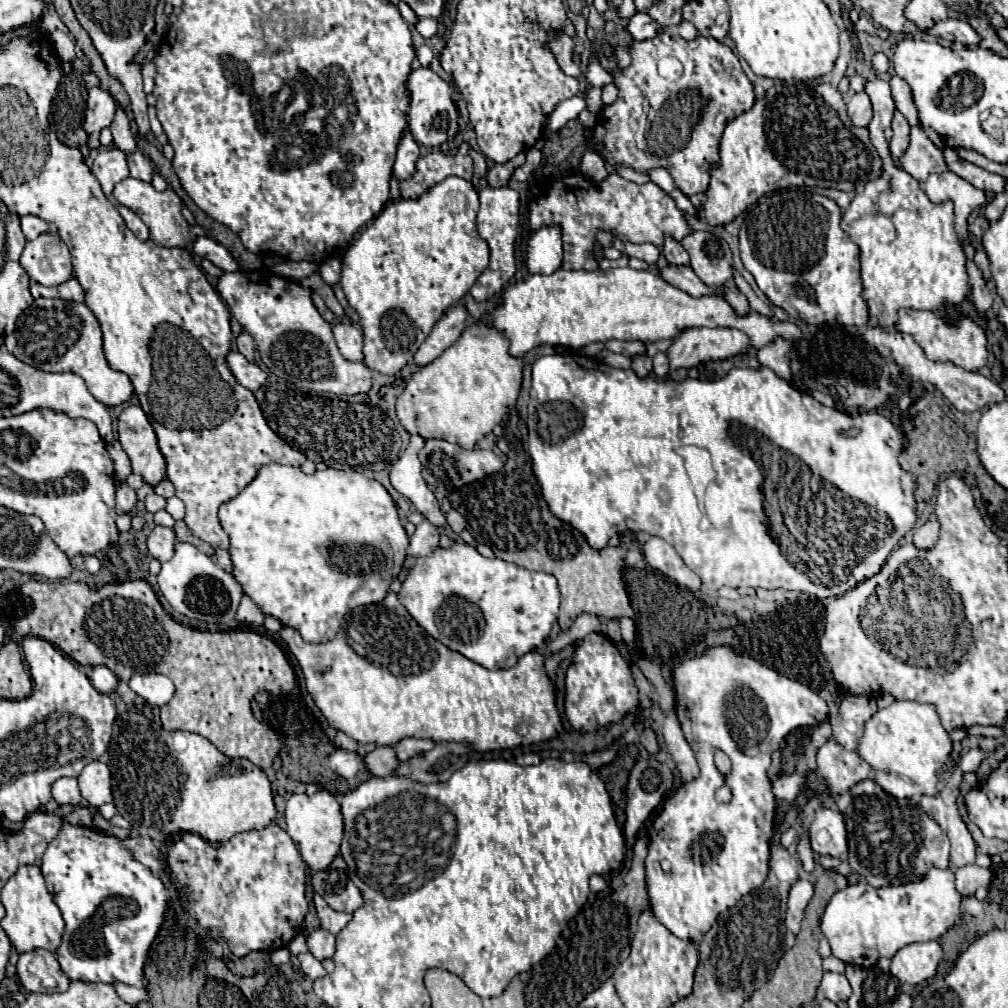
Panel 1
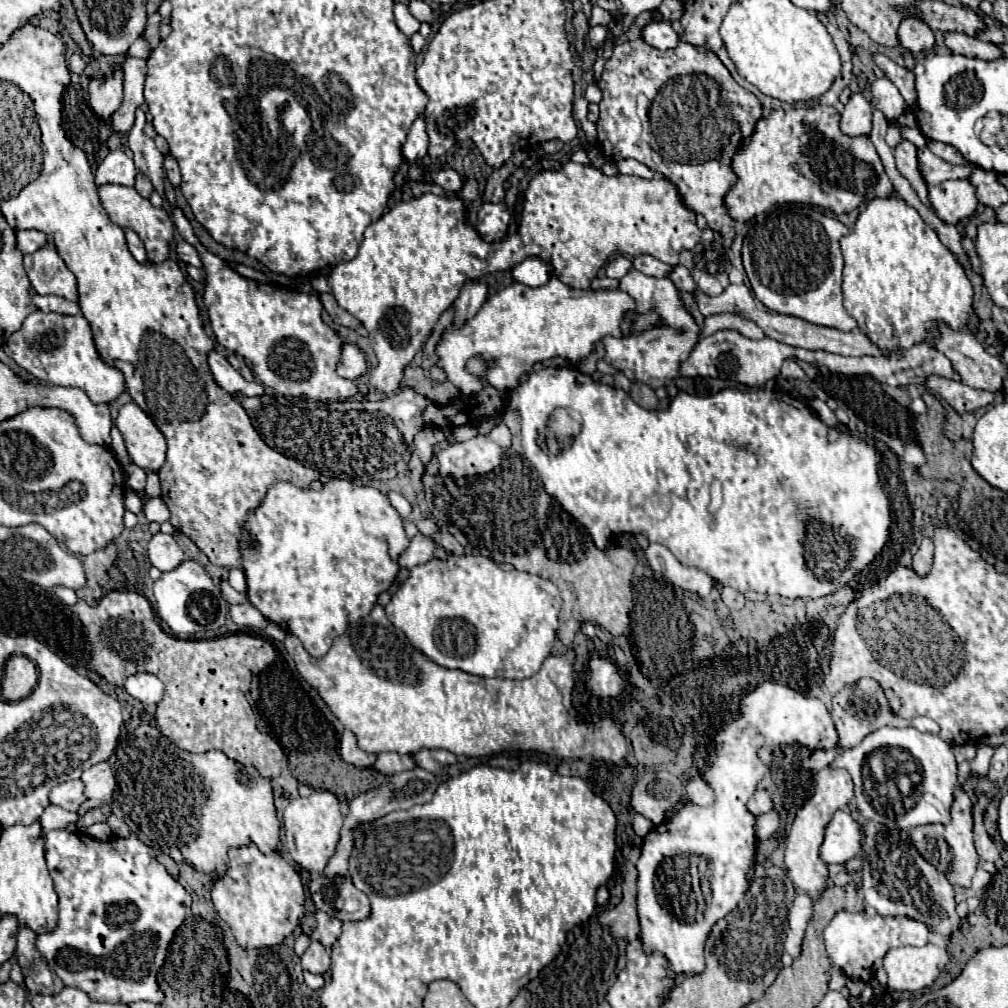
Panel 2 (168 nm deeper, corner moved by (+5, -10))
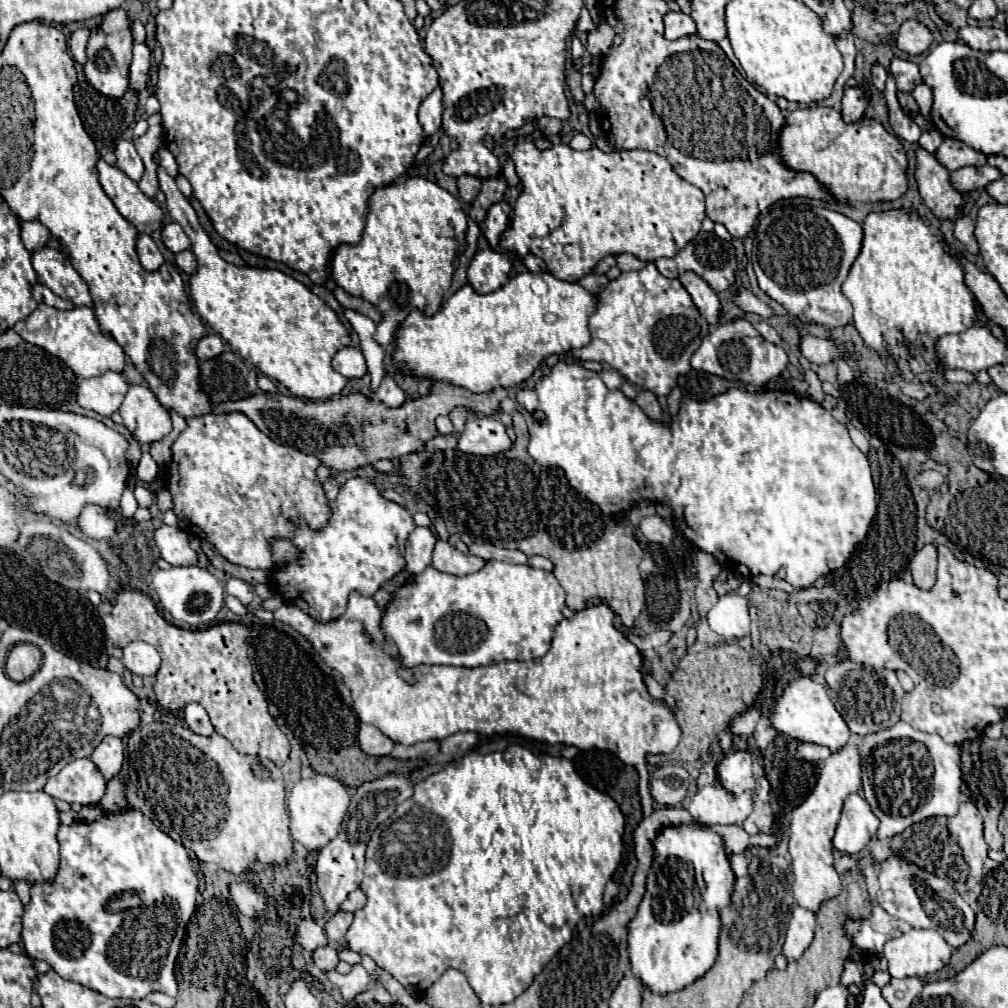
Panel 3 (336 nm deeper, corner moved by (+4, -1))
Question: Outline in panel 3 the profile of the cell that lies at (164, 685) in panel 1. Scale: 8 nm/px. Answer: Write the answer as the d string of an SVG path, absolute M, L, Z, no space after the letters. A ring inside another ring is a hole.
M134 641L124 647L122 651L122 663L128 667L134 675L140 677L154 677L160 669L160 655L152 645L146 645L142 641Z

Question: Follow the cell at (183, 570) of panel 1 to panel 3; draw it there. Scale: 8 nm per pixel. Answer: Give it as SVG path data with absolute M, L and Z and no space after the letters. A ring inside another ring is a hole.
M180 565L180 567L168 567L164 571L158 569L152 583L162 603L162 609L168 611L176 621L184 621L192 627L214 621L224 605L222 583L206 567L200 565L184 565L184 567Z

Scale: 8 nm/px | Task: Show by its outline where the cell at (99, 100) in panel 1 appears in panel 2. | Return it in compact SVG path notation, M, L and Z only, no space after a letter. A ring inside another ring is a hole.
M115 70L109 78L103 78L103 80L91 78L89 96L91 96L91 108L95 110L95 114L107 120L121 106L123 72Z

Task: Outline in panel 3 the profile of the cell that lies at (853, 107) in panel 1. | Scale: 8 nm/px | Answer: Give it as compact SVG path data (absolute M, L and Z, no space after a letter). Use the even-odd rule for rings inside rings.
M848 87L842 97L842 117L846 123L856 123L864 117L868 101L858 87Z

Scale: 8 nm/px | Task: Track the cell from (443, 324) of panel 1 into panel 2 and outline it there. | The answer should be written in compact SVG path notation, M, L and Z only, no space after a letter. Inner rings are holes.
M467 280L465 286L461 288L459 298L453 304L455 306L455 324L463 324L465 320L473 318L473 314L477 314L477 310L487 300L487 294L489 294L489 286L485 282Z

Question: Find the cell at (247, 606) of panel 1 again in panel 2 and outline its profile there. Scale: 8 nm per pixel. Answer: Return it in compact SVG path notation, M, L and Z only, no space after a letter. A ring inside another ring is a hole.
M235 604L235 606L231 606L231 620L237 626L249 628L249 630L263 630L269 624L269 620L253 604Z

